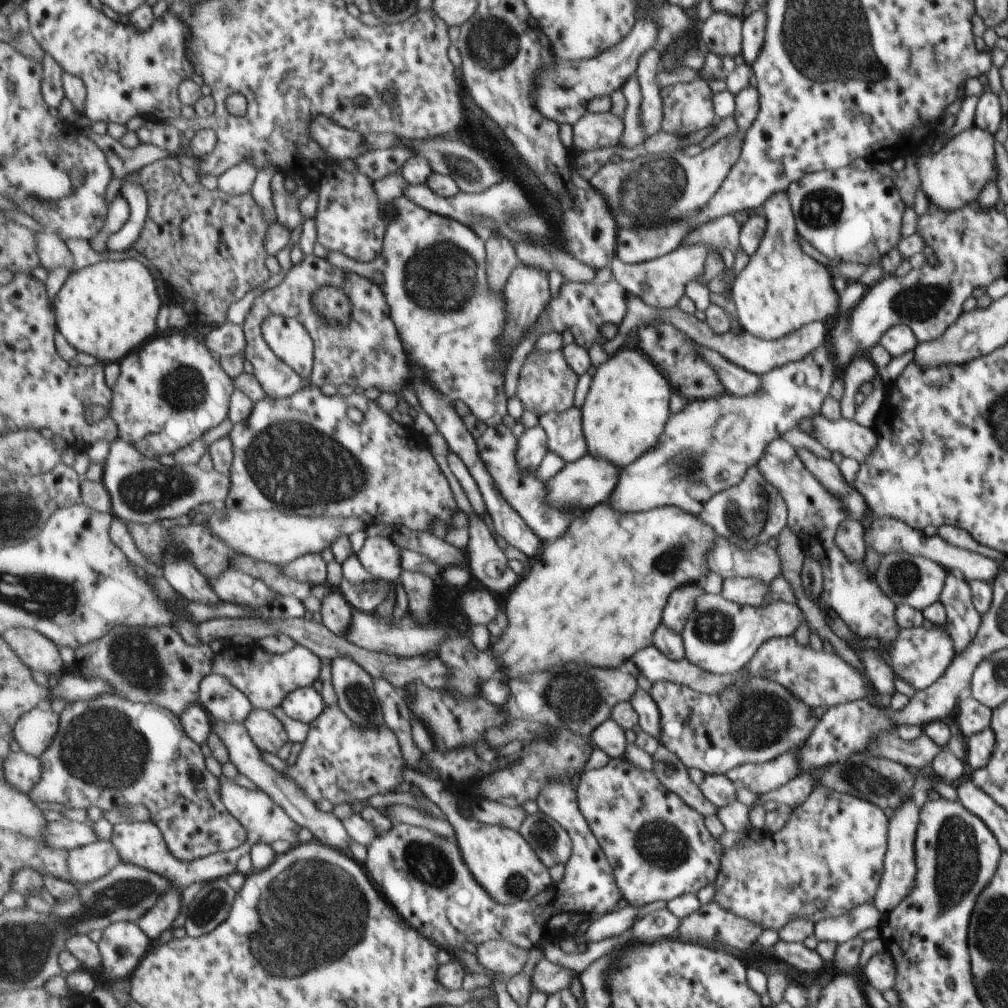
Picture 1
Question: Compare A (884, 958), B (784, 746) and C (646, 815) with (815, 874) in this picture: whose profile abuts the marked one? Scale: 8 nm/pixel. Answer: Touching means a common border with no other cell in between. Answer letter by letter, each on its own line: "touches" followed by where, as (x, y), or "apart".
A: apart
B: apart
C: touches (718, 871)

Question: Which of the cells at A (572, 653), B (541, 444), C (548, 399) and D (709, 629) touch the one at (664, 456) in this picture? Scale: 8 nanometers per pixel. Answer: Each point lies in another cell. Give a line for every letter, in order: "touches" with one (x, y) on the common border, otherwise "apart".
A: touches (653, 508)
B: apart
C: apart
D: apart

